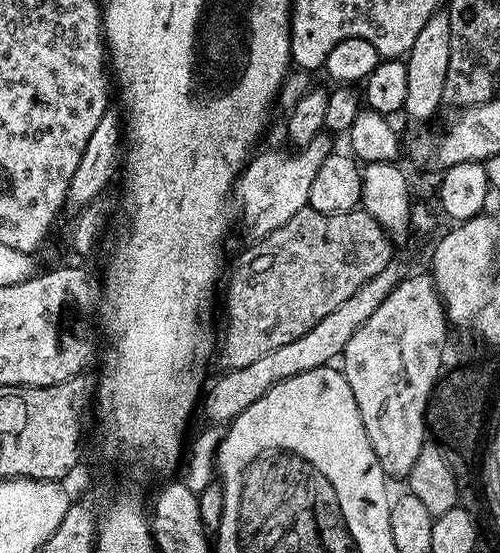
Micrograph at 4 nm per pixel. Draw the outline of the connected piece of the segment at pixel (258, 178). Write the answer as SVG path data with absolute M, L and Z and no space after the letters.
M321 134L294 152L262 152L253 157L238 177L233 199L238 199L238 212L242 215L242 228L251 241L263 240L274 230L280 230L284 222L300 214L309 205L308 193L312 190L312 178L316 170L332 151L331 137Z

